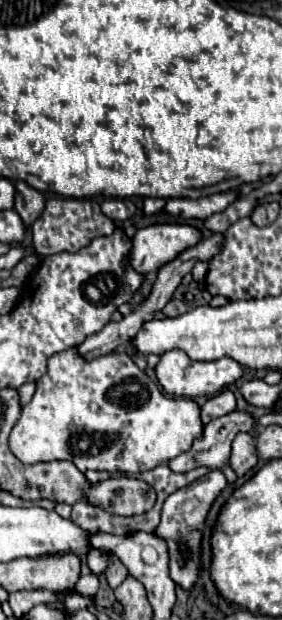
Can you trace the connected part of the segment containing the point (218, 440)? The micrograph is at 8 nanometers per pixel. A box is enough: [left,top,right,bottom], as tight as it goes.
[169,410,255,472]

